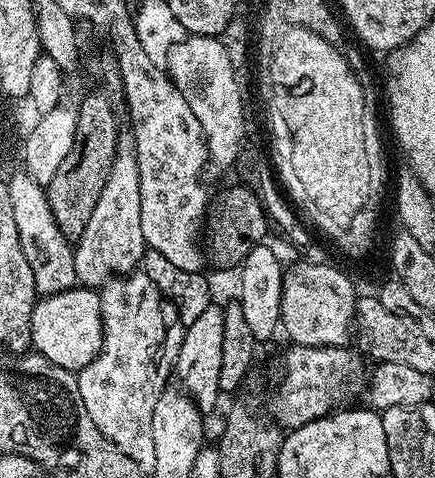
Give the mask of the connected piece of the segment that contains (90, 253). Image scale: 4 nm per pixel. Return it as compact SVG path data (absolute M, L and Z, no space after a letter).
M131 129L117 133L116 152L110 177L102 188L94 211L83 234L78 237L73 252L74 272L81 287L95 289L114 277L134 272L142 263L148 247L142 231L141 183L138 177L137 148Z

